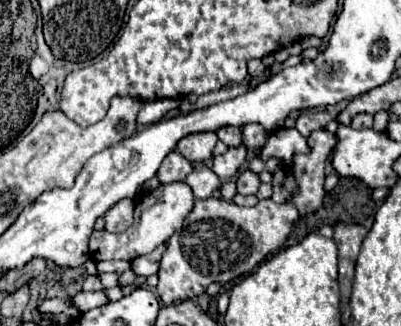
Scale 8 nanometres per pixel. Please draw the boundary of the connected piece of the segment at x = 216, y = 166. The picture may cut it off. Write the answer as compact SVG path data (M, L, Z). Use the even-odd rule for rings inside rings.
M242 145L240 147L232 147L224 155L218 155L218 157L212 159L212 171L222 181L226 181L226 179L230 179L230 177L234 177L238 173L240 165L244 163L244 159L246 159L246 149Z

